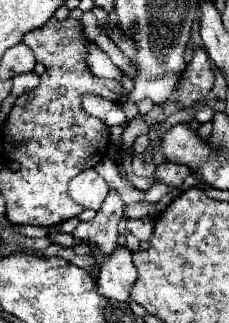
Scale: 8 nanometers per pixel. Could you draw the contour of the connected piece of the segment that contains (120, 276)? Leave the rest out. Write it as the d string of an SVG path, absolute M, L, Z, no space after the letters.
M116 246L116 252L104 256L100 274L96 280L98 292L106 298L126 302L130 298L130 286L136 282L136 268L132 264L132 252L126 246Z

